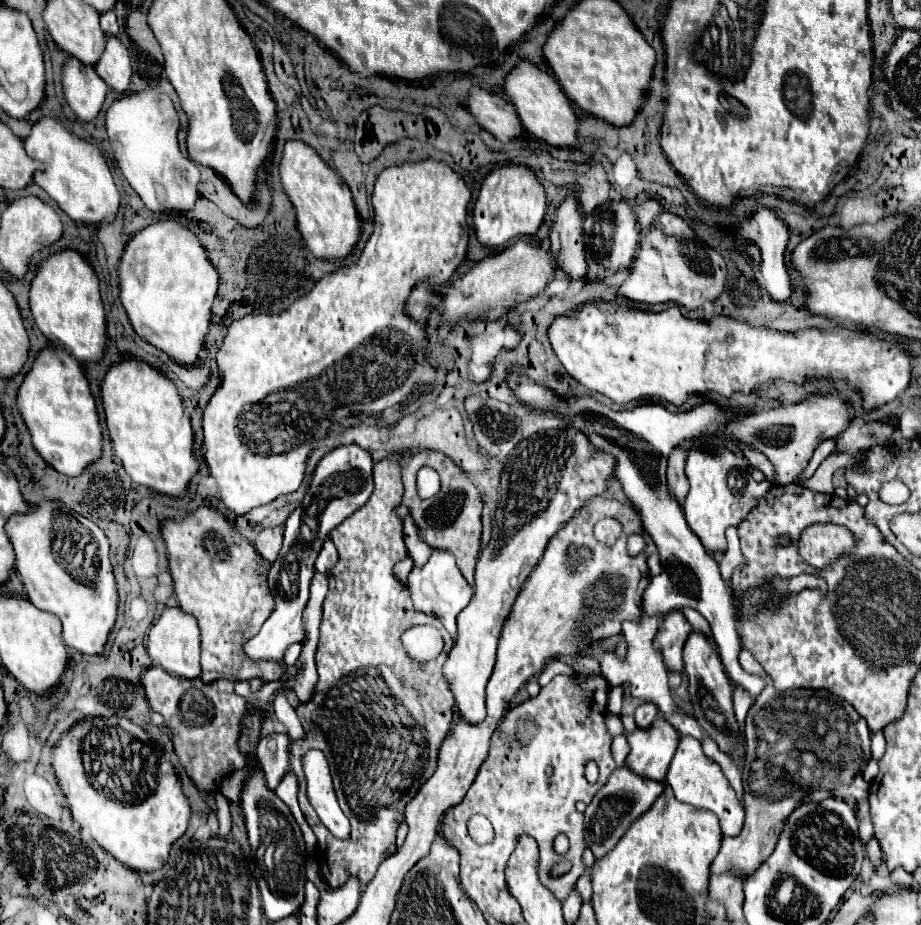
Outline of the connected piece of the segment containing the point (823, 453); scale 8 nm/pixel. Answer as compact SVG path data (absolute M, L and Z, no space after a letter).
M829 439L829 441L821 441L821 445L813 451L813 457L811 457L811 461L809 461L809 465L807 465L806 469L802 473L802 477L809 478L815 472L815 469L831 455L831 453L835 453L835 439Z

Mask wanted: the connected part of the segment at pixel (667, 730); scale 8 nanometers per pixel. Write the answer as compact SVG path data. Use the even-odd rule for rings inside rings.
M655 719L649 729L637 729L627 737L631 751L625 759L625 767L639 777L647 777L657 783L665 781L669 761L677 749L677 739L679 733L673 725L663 719Z

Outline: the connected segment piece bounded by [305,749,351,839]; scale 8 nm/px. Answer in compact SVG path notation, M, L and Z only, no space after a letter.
M311 749L305 755L305 779L307 779L307 799L313 805L321 823L329 829L333 837L337 839L349 837L351 833L349 819L339 807L327 759L317 749Z

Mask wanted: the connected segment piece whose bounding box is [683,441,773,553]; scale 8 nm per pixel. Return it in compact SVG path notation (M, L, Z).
M693 441L693 445L687 451L687 477L691 483L691 489L685 497L685 519L693 533L701 539L705 549L709 553L713 551L725 551L727 541L725 541L725 529L729 525L739 525L747 515L753 505L765 497L765 493L773 487L767 479L763 483L755 483L751 477L751 465L747 459L737 457L731 449L721 447L715 453L701 451L697 445L703 445L699 441Z

